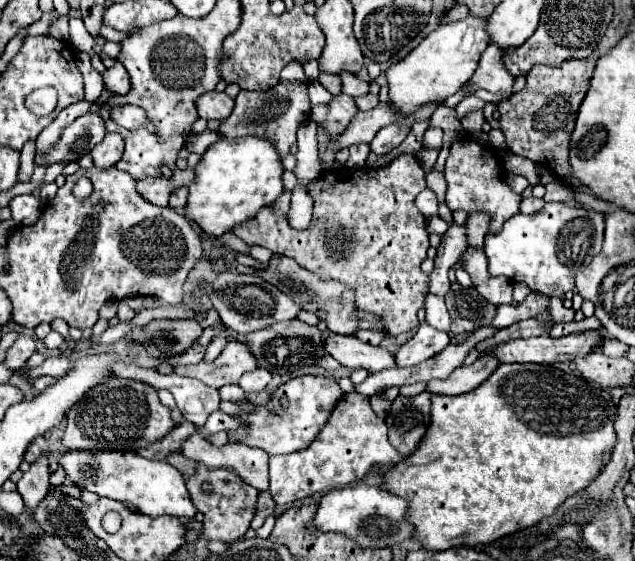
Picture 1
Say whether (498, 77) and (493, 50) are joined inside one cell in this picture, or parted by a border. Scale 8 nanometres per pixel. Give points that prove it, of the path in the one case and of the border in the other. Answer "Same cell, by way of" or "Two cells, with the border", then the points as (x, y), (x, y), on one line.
Same cell, by way of (492, 64)

